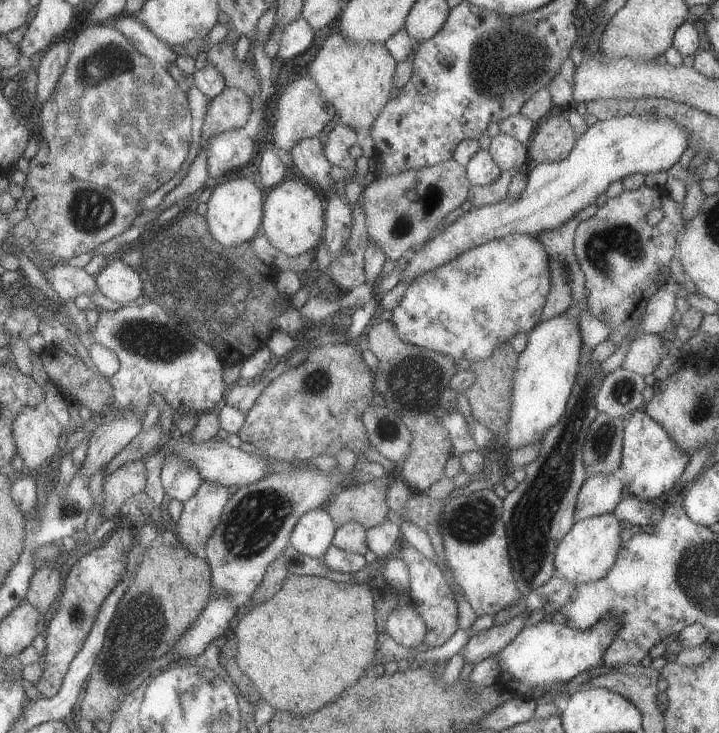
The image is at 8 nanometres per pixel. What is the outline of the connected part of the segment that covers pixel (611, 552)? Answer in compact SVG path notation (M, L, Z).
M605 513L574 522L569 532L557 543L553 559L555 575L559 575L566 581L571 581L573 584L590 583L603 578L607 574L607 571L613 566L617 551L622 543L619 537L622 531L619 522L620 520L613 513Z

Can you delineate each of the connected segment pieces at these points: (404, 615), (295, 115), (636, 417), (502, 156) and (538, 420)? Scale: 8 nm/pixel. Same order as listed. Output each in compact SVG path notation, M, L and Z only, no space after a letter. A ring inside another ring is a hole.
M397 605L387 616L384 632L398 645L408 650L419 650L423 646L425 623L414 609L405 605Z
M309 75L299 76L292 83L281 87L282 94L275 102L275 120L273 120L273 144L277 150L286 150L295 142L315 136L321 136L321 129L327 121L332 120L332 116L319 92L318 86Z
M643 409L626 417L622 430L622 449L618 474L625 484L625 493L638 499L650 501L661 496L677 484L679 475L688 463L687 456L669 438L660 424L657 424Z
M498 133L491 139L487 149L489 156L501 171L516 171L528 160L526 144L521 144L509 135Z
M566 312L538 321L526 336L527 342L524 350L518 354L518 365L513 377L508 427L502 442L505 451L541 439L544 432L559 420L565 410L571 386L573 386L578 373L582 342L578 324Z

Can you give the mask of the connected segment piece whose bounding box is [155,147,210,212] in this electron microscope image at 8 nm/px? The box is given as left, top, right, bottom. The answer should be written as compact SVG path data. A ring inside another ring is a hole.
M201 147L188 166L186 175L181 179L179 184L167 192L155 210L162 212L169 206L175 204L179 199L188 197L191 193L209 185L209 183L208 172L206 171L206 154L204 153L204 148Z

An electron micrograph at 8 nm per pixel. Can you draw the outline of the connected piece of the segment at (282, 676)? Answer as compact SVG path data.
M287 575L281 588L264 603L249 604L250 611L245 614L234 630L231 632L237 641L236 663L239 670L249 678L256 688L260 698L272 706L275 711L289 711L294 714L306 715L324 707L330 701L336 699L347 687L353 686L361 677L365 677L373 666L373 655L376 651L378 628L373 621L373 604L376 596L371 594L369 585L362 582L336 583L327 577L313 575Z

